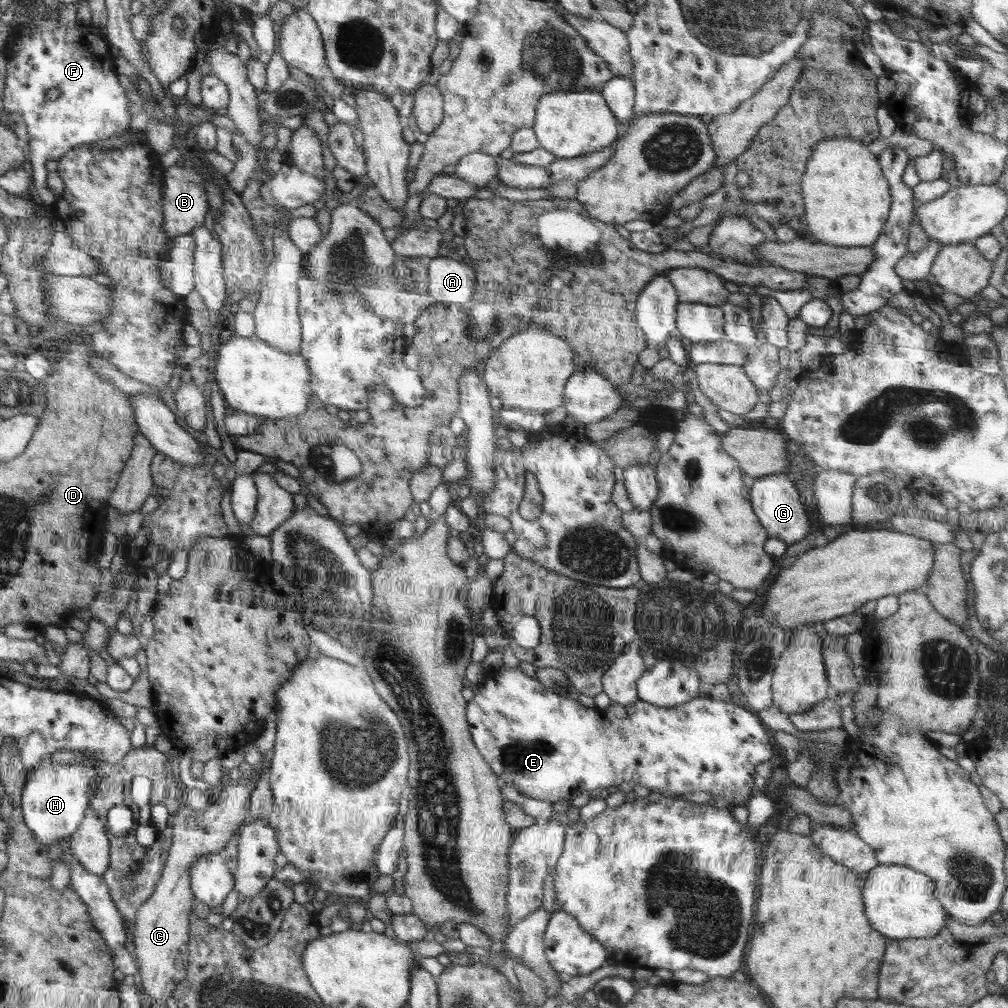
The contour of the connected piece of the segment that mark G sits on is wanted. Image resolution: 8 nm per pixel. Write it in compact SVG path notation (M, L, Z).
M776 473L758 477L749 489L749 493L751 494L751 505L753 506L754 512L756 513L761 526L767 532L768 539L778 538L789 546L806 538L809 532L811 532L810 518L808 518L808 513L806 513L804 497L800 495L796 483L790 480L786 473Z

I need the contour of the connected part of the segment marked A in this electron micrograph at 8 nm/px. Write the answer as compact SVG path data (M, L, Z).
M449 257L427 260L428 292L436 302L466 304L476 288L476 272L463 261Z

